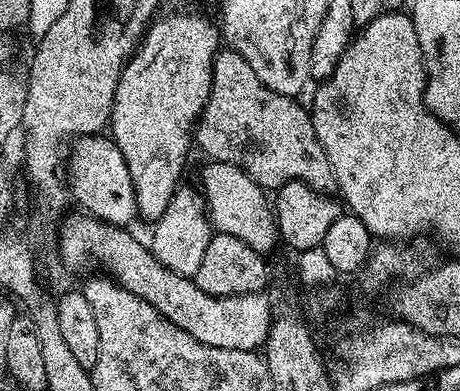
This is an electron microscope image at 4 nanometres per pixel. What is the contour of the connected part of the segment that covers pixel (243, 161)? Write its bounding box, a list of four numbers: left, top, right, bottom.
[196,46,336,193]

